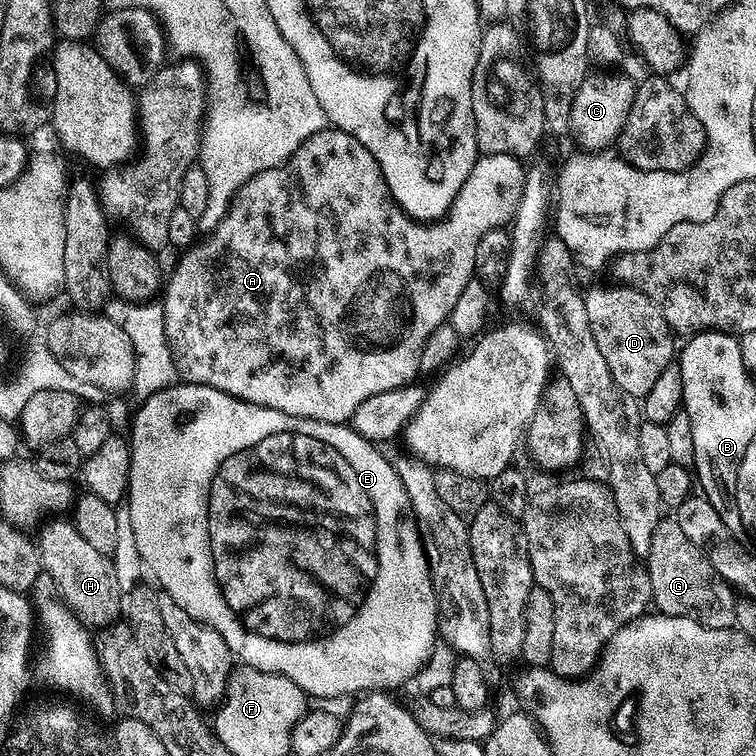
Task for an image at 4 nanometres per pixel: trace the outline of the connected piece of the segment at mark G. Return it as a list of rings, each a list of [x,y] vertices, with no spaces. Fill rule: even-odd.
[[[661,518],[658,522],[658,526],[654,530],[654,538],[650,538],[650,550],[646,557],[646,567],[650,574],[650,586],[652,587],[652,604],[654,605],[656,612],[665,612],[667,616],[689,616],[694,618],[698,622],[702,622],[702,626],[707,628],[736,628],[736,602],[738,599],[737,593],[734,591],[732,585],[727,584],[724,579],[716,573],[714,566],[710,566],[710,562],[704,557],[704,552],[694,544],[686,536],[685,531],[682,530],[682,526],[674,518]]]

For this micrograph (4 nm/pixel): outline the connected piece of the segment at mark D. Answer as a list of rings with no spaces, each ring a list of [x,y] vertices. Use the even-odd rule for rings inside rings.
[[[592,288],[584,292],[586,318],[590,322],[590,334],[598,342],[598,351],[602,354],[614,382],[626,390],[626,394],[642,398],[650,394],[655,380],[674,362],[671,326],[662,318],[658,306],[646,298],[637,288]]]

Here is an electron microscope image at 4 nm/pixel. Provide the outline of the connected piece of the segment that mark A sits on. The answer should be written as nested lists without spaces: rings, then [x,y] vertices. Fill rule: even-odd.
[[[325,126],[307,136],[283,164],[253,173],[237,189],[228,206],[228,212],[211,229],[212,233],[205,240],[197,239],[181,255],[184,257],[177,262],[172,277],[169,280],[167,277],[162,288],[164,329],[172,351],[172,360],[176,364],[177,377],[190,384],[205,384],[217,388],[247,404],[257,404],[263,408],[278,410],[282,414],[321,420],[327,424],[349,421],[358,402],[370,398],[370,394],[382,394],[386,390],[403,388],[405,384],[413,383],[420,372],[420,355],[426,338],[430,338],[430,334],[434,334],[438,326],[445,324],[466,282],[475,277],[474,250],[478,250],[482,234],[511,225],[516,215],[526,171],[525,165],[520,164],[523,164],[521,157],[510,154],[481,155],[449,205],[446,218],[424,223],[400,209],[386,186],[374,154],[370,154],[370,150],[366,150],[366,146],[358,142],[358,138],[331,126]]]

